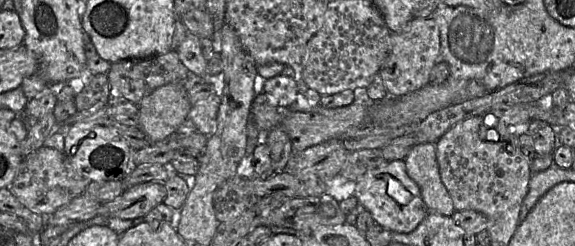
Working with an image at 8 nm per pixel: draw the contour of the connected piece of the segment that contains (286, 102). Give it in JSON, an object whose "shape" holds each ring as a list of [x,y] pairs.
{"shape":[[[279,74],[271,79],[263,80],[256,76],[254,84],[255,95],[265,93],[270,96],[276,107],[288,109],[297,102],[298,88],[294,77]]]}

